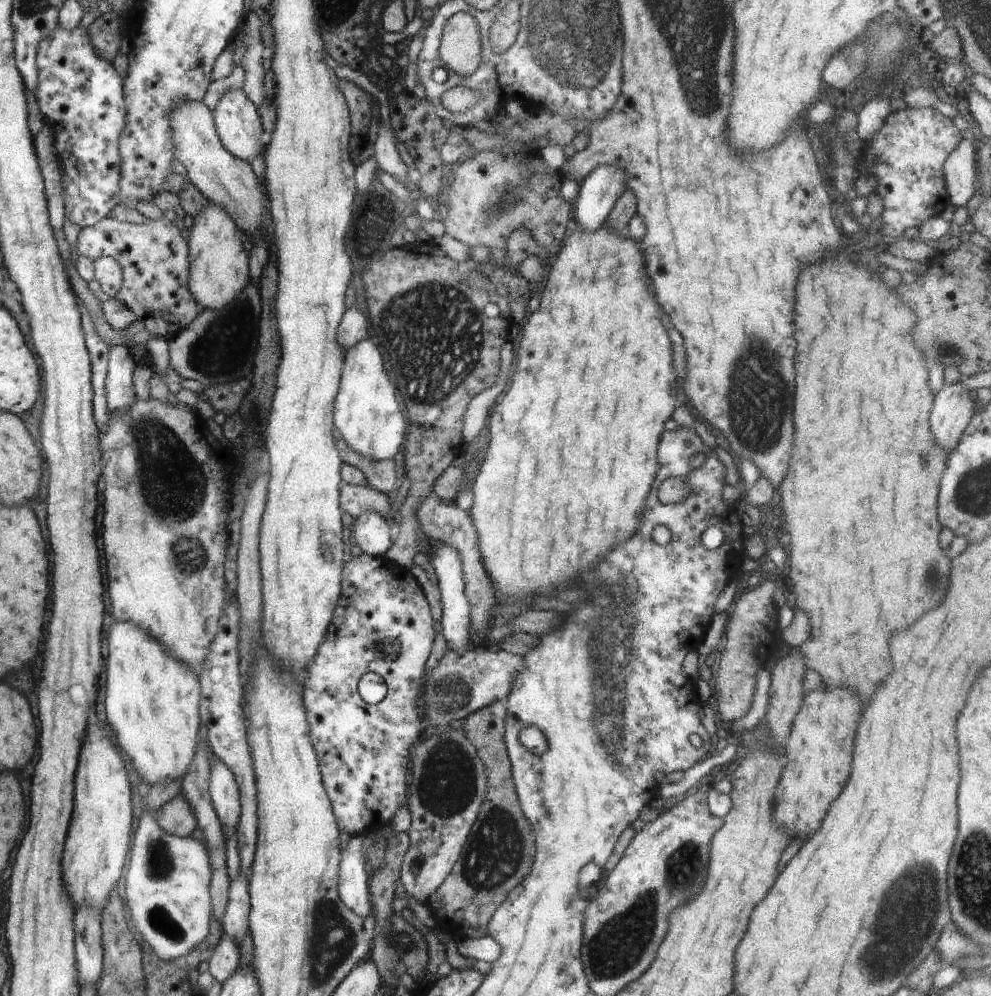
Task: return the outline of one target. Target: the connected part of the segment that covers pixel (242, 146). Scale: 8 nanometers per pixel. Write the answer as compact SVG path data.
M234 88L225 91L213 110L213 119L218 136L230 154L250 162L266 149L267 137L263 130L261 116L257 106L246 96L243 89Z

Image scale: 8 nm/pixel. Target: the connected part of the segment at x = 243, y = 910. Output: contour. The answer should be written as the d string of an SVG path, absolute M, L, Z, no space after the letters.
M240 873L236 880L229 884L228 904L222 918L223 932L240 949L241 941L249 932L250 897L248 892L249 879Z

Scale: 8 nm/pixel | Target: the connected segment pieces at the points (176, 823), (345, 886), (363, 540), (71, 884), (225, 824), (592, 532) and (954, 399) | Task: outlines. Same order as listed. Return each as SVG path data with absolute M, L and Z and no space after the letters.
M181 793L156 811L155 817L158 826L174 837L190 837L198 828L194 810Z
M363 837L350 838L346 848L340 853L338 892L340 900L358 918L368 918L373 914L370 900L368 862L362 856Z
M374 511L355 518L354 538L362 552L373 557L384 557L393 542L390 524Z
M90 725L90 740L84 746L81 752L81 764L78 767L77 774L77 790L76 790L76 806L74 807L74 828L70 828L70 840L66 843L66 860L61 860L61 867L66 868L66 894L70 897L70 904L73 908L73 922L82 914L82 912L98 912L100 915L104 911L104 904L108 905L108 896L112 892L112 888L118 884L116 880L120 878L120 872L126 864L126 856L128 856L128 848L130 848L130 832L132 832L132 790L130 790L130 780L128 780L128 772L126 772L126 764L120 758L120 754L114 750L114 746L106 740L106 736L102 734L102 730L98 726Z
M220 759L212 762L209 792L226 840L233 836L241 815L238 784L230 768Z
M605 222L596 232L582 232L582 228L576 228L572 235L564 240L560 252L553 257L547 269L540 306L524 326L512 384L507 387L506 394L503 394L494 405L494 411L489 417L485 435L490 441L490 450L486 454L482 472L478 472L476 482L471 486L473 504L471 509L467 510L478 534L482 564L490 576L490 584L494 586L494 596L498 598L498 608L494 612L494 622L490 624L490 630L486 634L485 647L500 649L500 643L506 637L514 636L510 624L516 616L522 616L522 612L532 610L530 596L536 596L538 592L546 594L550 590L554 592L558 588L566 588L570 580L578 576L578 572L588 570L612 546L630 540L634 533L638 532L638 526L642 524L642 510L646 508L646 498L650 494L656 472L659 472L656 452L658 440L662 430L666 430L671 425L672 413L678 406L680 381L676 378L675 370L672 370L672 344L660 318L660 306L656 304L648 288L646 274L644 274L644 254L638 244L639 242L634 242L628 235L616 234L608 226L608 222Z
M945 384L933 398L930 413L930 432L938 448L944 448L951 453L970 419L974 416L973 392L969 392L957 384Z

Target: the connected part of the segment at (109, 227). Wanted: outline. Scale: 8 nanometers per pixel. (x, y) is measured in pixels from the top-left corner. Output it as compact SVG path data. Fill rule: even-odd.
M108 216L94 226L81 228L76 247L78 255L86 256L92 262L102 257L110 257L120 264L120 268L122 268L122 288L115 298L129 307L137 320L144 325L149 336L160 337L170 343L198 316L198 310L196 310L198 302L188 286L188 244L181 236L175 223L169 221L166 217L130 223Z

